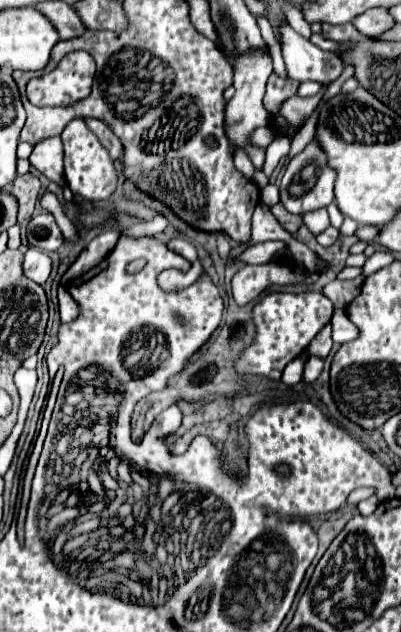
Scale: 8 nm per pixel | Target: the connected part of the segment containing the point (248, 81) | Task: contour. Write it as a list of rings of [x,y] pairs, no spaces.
[[[268,49],[268,53],[244,53],[244,57],[226,57],[226,59],[230,61],[230,65],[234,69],[234,89],[236,89],[234,97],[226,105],[226,131],[228,131],[228,137],[234,143],[234,147],[246,149],[254,167],[258,171],[262,171],[266,153],[260,147],[252,147],[248,143],[248,137],[256,127],[268,125],[268,111],[262,105],[262,97],[264,97],[266,79],[272,73],[272,55],[270,55],[270,49]]]

